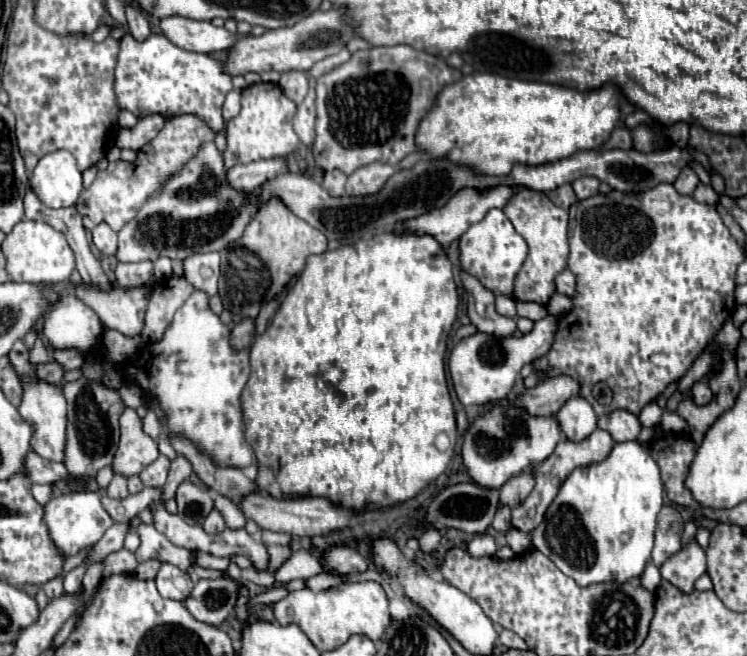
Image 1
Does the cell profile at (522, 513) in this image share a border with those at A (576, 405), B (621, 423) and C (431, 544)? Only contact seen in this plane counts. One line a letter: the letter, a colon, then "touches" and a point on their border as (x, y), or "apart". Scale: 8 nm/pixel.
A: touches (580, 439)
B: touches (608, 433)
C: apart

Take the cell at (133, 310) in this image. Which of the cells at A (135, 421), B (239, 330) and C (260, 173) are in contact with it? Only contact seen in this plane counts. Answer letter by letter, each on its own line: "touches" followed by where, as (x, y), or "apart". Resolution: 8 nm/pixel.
A: apart
B: apart
C: apart

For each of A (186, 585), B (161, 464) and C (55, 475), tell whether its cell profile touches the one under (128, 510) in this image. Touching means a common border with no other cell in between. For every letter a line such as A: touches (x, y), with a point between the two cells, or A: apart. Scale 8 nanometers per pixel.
A: apart
B: touches (153, 486)
C: apart

